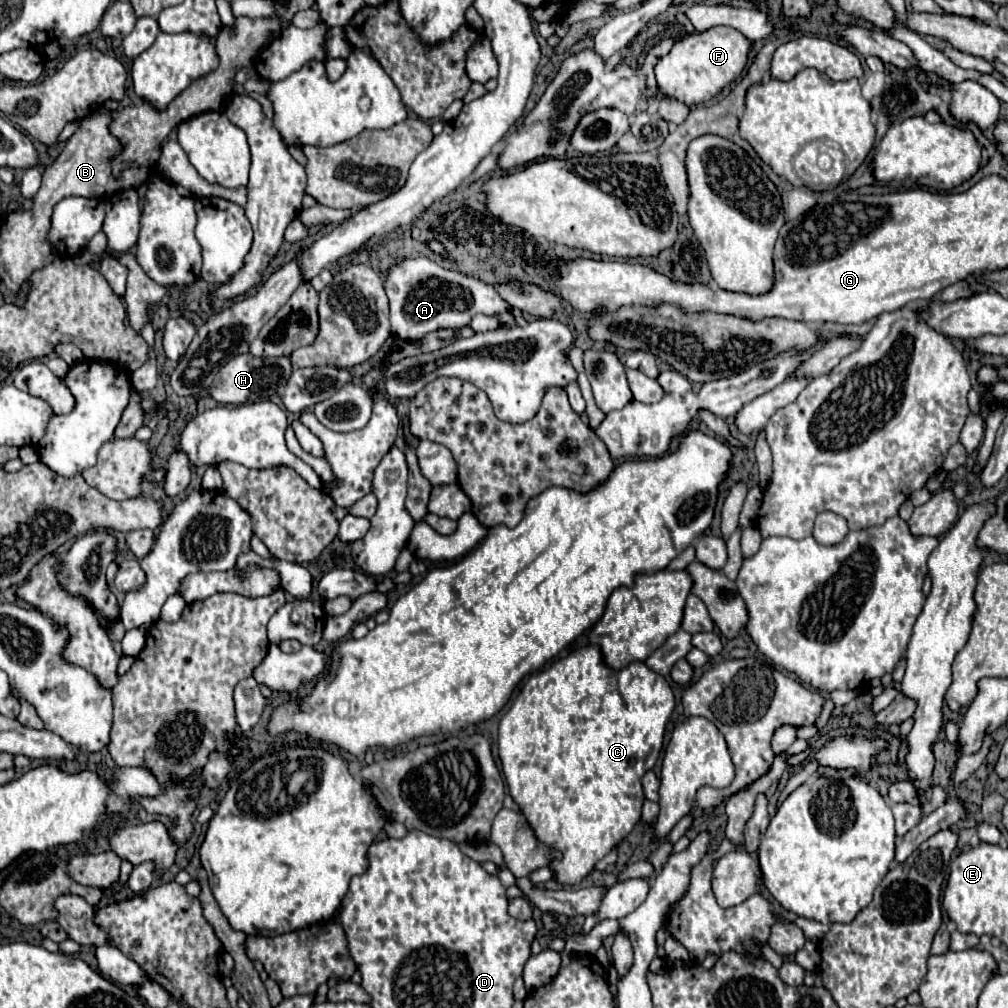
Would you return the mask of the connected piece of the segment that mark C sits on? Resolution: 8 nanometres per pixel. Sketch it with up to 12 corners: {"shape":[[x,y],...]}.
{"shape":[[583,647],[529,675],[499,759],[579,885],[641,819],[675,707]]}

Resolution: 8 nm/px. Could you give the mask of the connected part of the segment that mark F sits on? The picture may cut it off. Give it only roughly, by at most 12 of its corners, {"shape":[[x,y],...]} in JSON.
{"shape":[[733,27],[687,35],[655,65],[657,95],[687,107],[743,73]]}

